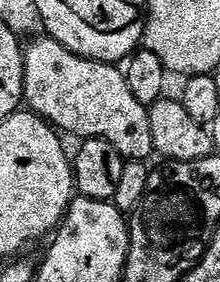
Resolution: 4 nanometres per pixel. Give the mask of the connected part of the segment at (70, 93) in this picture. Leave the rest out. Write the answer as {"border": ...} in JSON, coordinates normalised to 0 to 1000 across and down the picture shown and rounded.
{"border":[[[218,135],[159,145],[136,170],[127,160],[105,195],[105,355],[186,422],[368,496],[505,504],[573,567],[673,571],[700,550],[673,379],[595,333],[595,305],[577,305],[577,277],[545,238],[350,199]]]}

